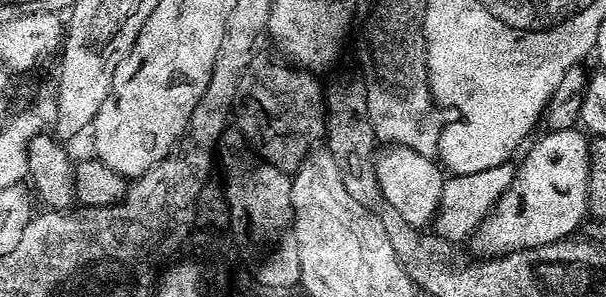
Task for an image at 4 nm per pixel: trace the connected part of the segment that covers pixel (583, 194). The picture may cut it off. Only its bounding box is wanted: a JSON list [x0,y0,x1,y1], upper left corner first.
[472,128,590,254]

